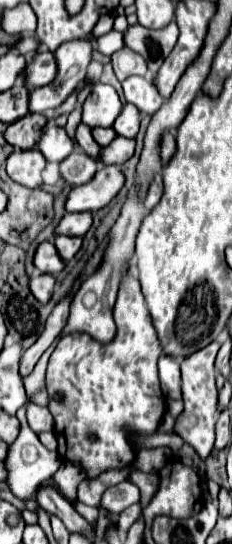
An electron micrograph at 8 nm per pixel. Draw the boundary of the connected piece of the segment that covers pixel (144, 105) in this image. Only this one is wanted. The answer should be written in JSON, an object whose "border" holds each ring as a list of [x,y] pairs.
{"border":[[[138,75],[128,77],[122,83],[122,87],[124,87],[126,101],[134,103],[146,115],[154,115],[154,111],[158,111],[164,103],[160,91],[148,77],[138,77]]]}

